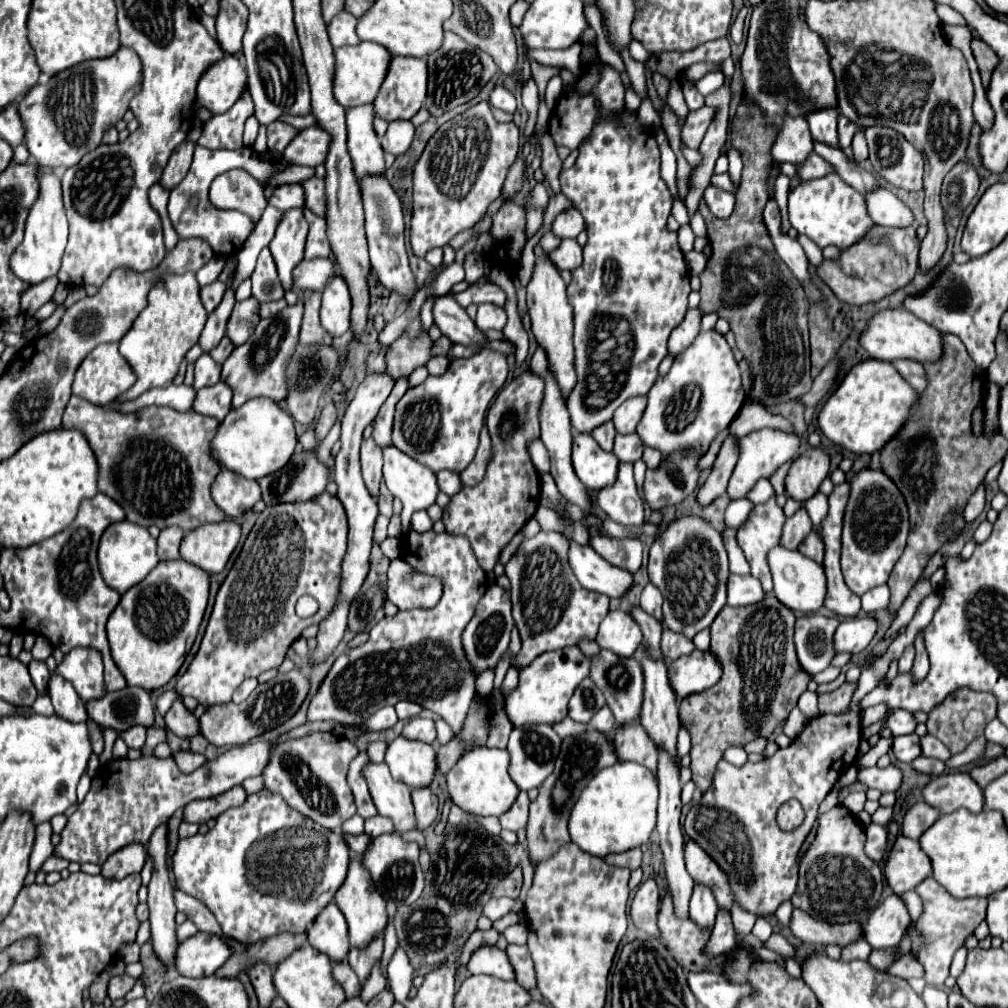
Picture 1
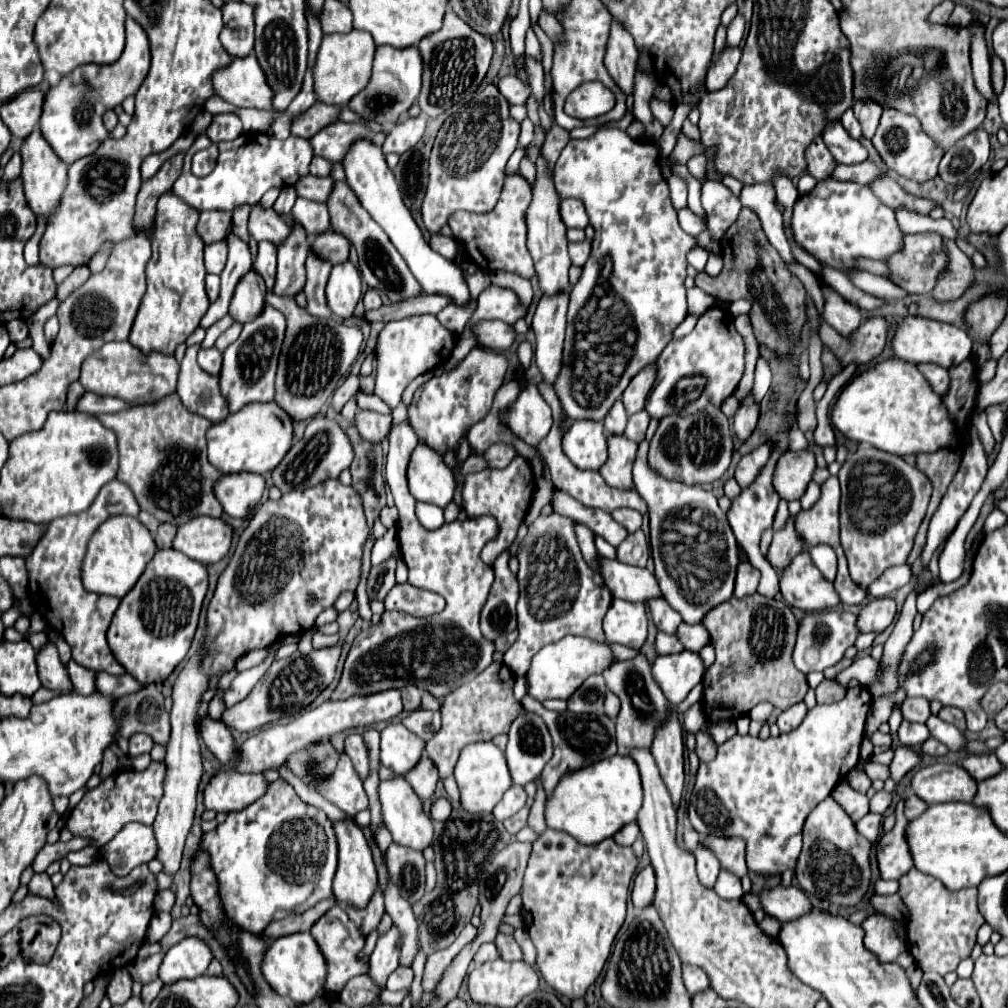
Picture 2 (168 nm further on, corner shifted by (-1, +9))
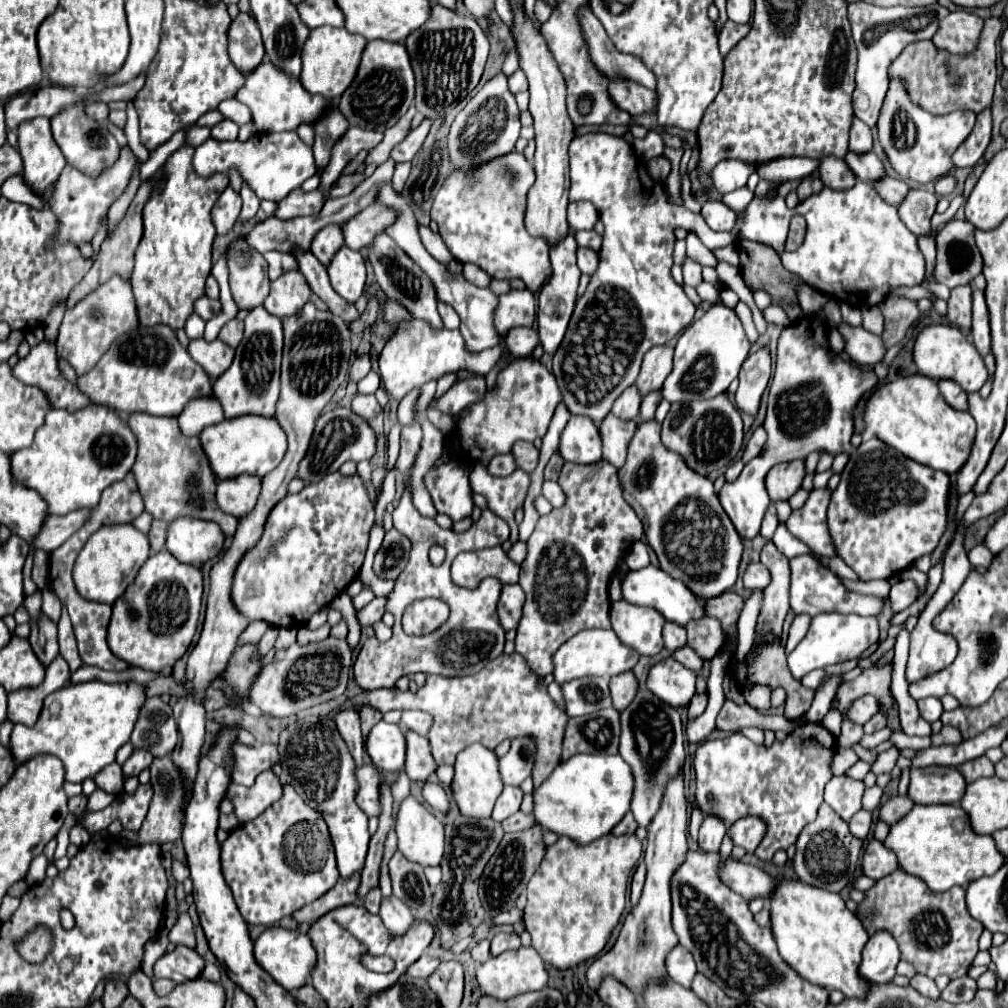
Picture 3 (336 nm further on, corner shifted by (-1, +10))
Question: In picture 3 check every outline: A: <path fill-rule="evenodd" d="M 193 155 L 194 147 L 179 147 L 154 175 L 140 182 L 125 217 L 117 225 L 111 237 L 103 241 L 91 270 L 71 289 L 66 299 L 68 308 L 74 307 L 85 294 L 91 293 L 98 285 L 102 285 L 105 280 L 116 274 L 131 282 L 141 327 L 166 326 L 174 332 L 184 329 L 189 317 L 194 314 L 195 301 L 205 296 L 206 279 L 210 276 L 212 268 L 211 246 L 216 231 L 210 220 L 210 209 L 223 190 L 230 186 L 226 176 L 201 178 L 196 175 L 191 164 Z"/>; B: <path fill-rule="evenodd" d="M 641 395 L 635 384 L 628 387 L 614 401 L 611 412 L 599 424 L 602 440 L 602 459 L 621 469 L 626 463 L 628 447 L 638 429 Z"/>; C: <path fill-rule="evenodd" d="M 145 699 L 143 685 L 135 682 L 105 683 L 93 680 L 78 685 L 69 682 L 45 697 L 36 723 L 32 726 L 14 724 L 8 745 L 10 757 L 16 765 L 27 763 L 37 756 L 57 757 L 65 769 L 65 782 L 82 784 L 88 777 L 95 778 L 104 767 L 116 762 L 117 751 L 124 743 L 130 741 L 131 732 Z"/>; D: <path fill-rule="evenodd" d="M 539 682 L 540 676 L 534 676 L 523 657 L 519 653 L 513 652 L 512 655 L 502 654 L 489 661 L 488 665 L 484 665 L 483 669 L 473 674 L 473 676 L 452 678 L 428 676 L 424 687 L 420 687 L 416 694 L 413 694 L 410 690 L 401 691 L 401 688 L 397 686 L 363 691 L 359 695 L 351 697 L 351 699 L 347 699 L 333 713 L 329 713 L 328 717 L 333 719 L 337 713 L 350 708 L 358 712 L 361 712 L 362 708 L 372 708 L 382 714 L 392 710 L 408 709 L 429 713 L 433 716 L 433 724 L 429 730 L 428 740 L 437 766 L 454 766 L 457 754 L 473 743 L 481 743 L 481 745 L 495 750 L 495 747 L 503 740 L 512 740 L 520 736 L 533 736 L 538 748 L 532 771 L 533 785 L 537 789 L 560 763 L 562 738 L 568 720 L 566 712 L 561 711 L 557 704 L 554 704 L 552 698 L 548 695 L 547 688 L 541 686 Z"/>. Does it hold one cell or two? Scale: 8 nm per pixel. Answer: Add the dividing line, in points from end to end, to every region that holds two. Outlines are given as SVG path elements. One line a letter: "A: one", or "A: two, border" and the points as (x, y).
A: two, border (163, 166), (163, 183), (152, 192), (142, 208), (143, 232), (133, 256), (130, 279)
B: two, border (612, 412), (614, 416), (624, 420), (633, 418), (637, 420)
C: one
D: one

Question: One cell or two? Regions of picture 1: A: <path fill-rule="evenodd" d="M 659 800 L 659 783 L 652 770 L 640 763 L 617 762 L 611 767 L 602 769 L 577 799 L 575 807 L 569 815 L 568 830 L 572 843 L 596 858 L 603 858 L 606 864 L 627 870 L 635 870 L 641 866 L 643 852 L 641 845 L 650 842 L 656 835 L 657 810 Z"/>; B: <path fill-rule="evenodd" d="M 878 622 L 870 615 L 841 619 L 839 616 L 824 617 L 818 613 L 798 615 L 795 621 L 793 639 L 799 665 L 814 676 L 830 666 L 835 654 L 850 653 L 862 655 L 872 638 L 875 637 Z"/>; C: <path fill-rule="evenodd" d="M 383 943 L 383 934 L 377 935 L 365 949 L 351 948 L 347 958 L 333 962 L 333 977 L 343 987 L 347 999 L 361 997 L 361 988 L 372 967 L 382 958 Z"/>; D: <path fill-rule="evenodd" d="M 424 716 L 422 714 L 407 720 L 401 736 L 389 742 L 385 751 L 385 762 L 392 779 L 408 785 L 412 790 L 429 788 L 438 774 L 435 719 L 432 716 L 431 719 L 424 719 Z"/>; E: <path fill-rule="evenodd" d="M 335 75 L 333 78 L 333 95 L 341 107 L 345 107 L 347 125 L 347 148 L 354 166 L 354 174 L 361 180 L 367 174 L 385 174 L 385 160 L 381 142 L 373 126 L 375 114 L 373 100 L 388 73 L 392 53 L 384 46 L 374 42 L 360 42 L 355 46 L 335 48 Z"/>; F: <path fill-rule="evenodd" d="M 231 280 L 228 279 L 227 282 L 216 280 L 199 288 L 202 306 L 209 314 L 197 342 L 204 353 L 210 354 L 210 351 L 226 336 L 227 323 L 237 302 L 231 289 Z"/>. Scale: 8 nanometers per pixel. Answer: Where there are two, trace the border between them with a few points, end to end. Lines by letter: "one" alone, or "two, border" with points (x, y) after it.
A: two, border (640, 848), (636, 846), (619, 853), (608, 853), (603, 858)
B: two, border (842, 619), (837, 624), (832, 636), (835, 653)
C: two, border (347, 958), (349, 966), (361, 987)
D: two, border (401, 736), (418, 740), (434, 744)
E: two, border (372, 103), (369, 102), (345, 108)
F: two, border (227, 282), (226, 292), (220, 302), (208, 313)

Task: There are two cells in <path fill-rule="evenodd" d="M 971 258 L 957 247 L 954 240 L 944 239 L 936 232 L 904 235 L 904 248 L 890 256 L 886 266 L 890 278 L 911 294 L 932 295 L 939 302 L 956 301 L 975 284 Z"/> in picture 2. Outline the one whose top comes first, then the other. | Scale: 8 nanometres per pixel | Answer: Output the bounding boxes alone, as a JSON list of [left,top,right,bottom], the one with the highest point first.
[[886,232,949,295],[932,239,975,302]]

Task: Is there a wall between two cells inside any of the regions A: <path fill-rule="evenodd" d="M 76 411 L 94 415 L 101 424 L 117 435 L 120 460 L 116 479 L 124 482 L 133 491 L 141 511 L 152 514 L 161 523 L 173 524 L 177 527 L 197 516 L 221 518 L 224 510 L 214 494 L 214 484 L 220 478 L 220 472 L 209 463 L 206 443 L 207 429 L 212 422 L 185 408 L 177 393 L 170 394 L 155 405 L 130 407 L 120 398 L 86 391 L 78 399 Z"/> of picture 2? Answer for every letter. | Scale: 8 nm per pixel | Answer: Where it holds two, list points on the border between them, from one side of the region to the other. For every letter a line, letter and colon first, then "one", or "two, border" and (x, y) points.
A: two, border (129, 406), (114, 412), (98, 413), (95, 416)

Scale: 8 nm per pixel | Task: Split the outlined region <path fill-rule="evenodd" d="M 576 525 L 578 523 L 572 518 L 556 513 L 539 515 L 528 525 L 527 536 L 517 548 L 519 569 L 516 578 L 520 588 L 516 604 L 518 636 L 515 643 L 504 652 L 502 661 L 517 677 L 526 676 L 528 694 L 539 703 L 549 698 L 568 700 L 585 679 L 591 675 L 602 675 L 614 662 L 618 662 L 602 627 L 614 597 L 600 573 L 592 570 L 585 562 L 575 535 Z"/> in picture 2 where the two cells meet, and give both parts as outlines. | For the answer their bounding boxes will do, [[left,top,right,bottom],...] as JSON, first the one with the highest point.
[[502,513,614,677],[526,637,618,703]]

